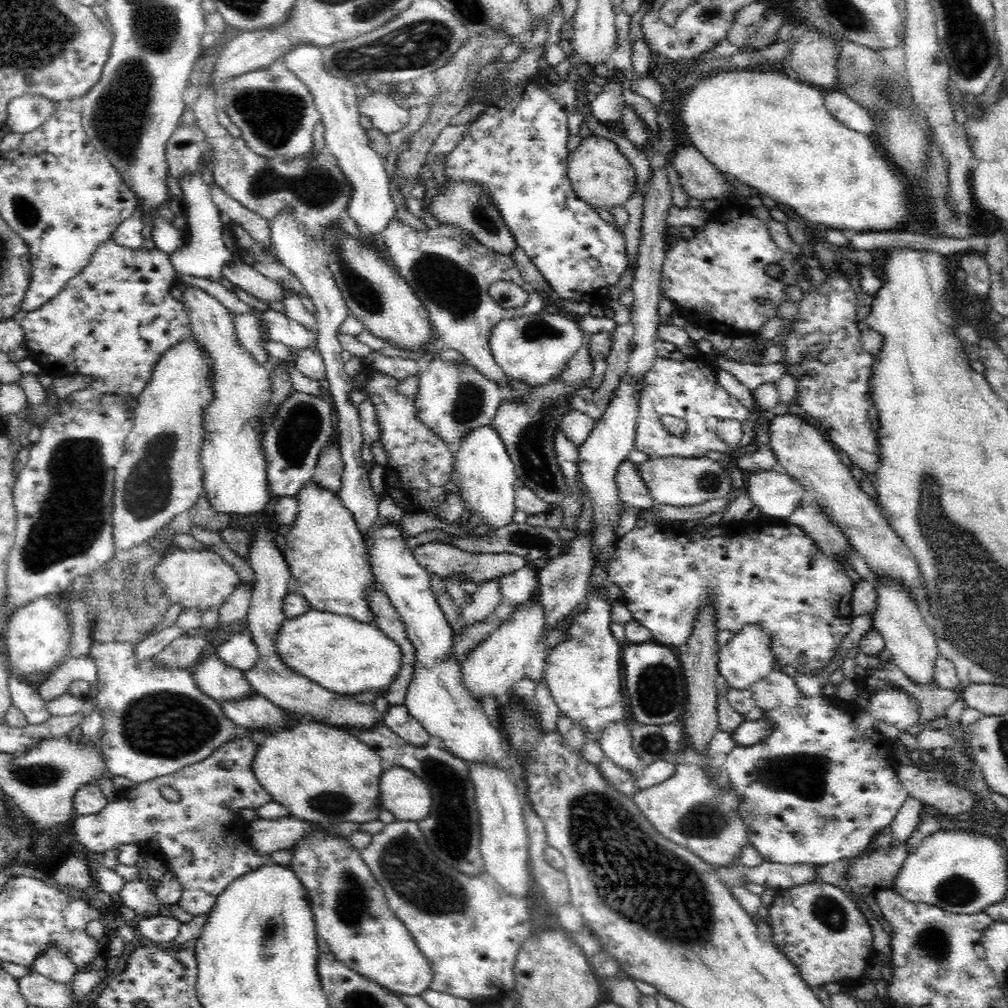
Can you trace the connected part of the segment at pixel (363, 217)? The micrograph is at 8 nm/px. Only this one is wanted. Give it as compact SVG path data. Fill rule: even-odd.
M298 44L294 50L284 54L288 68L306 83L313 94L321 122L326 127L325 148L334 155L342 175L350 181L352 198L348 202L348 215L357 222L361 238L372 242L375 234L382 234L392 219L401 216L400 206L389 186L391 180L384 168L385 161L370 148L367 132L361 125L356 99L357 84L334 75L323 58L324 50L313 44Z

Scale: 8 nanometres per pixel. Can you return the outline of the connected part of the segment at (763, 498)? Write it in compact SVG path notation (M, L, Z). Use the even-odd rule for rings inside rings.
M758 471L748 476L747 495L758 506L761 517L783 522L798 507L804 487L792 475L780 471Z

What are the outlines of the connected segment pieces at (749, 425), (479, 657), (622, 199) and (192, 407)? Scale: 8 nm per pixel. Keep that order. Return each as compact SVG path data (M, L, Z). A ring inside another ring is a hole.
M658 355L653 365L643 378L641 398L639 399L640 417L638 418L635 436L635 450L647 454L650 459L680 456L684 458L706 457L706 452L734 453L740 447L751 443L756 437L755 418L753 412L734 398L717 381L712 364L704 360L694 362L670 359ZM663 415L684 419L687 429L683 436L671 434L660 423ZM724 420L738 420L742 424L743 435L736 446L726 444L716 431L716 426Z
M530 601L520 605L520 610L510 616L502 628L492 631L490 638L484 640L470 656L462 662L463 680L467 690L479 701L484 696L492 696L498 701L510 694L516 682L524 678L534 682L545 680L547 619L541 601Z
M583 134L583 140L576 150L570 151L567 176L575 194L590 204L596 211L602 209L607 215L612 208L624 206L635 192L636 172L612 140Z
M190 336L180 344L174 344L162 354L152 370L148 386L140 392L134 408L134 424L128 433L122 458L115 468L112 522L115 550L132 548L153 538L171 520L190 510L203 496L203 468L201 465L201 446L203 445L204 410L215 399L211 378L212 359Z

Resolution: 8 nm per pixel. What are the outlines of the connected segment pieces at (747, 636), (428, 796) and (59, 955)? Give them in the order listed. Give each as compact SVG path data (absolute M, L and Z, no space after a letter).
M748 624L736 636L733 635L726 646L719 649L717 668L719 674L728 681L730 689L749 690L752 684L756 684L758 680L766 678L773 672L776 666L771 645L772 634L770 631L766 631L762 626L756 624Z
M402 766L382 772L379 801L398 821L426 818L433 805L432 793L424 781Z
M56 943L33 960L33 972L58 983L70 983L78 969L74 961Z

